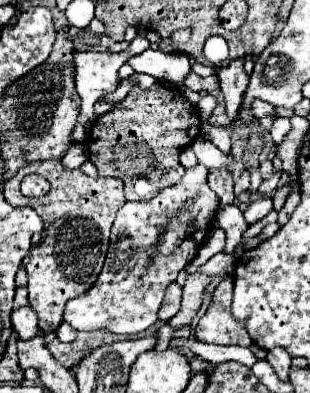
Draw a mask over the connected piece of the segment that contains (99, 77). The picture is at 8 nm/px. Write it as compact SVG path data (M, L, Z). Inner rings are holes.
M136 35L133 41L130 43L129 48L121 53L87 53L87 51L75 51L73 53L73 69L75 69L75 87L77 87L77 93L83 101L83 109L79 113L79 121L75 125L75 133L73 133L73 139L77 143L85 141L85 137L89 135L89 129L93 127L93 121L97 121L97 115L95 115L95 109L93 105L97 103L99 97L107 95L107 93L113 93L117 89L117 81L119 81L119 67L132 57L138 55L150 47L150 42L146 36Z

